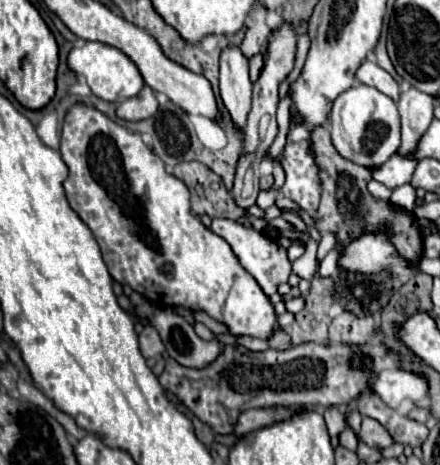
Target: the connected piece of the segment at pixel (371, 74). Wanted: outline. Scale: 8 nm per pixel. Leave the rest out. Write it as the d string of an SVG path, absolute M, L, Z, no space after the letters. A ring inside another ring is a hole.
M367 58L359 66L359 70L355 72L355 76L357 76L359 82L369 84L369 86L375 86L379 92L387 94L389 98L393 98L393 100L399 98L399 86L397 86L397 82L391 78L389 72L385 72L381 66L377 66L375 60Z

